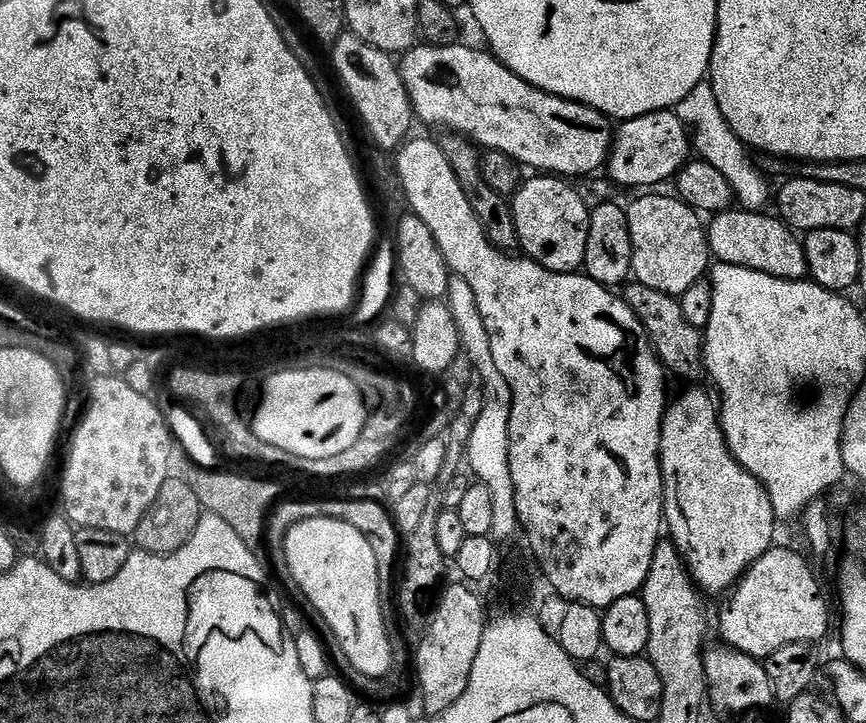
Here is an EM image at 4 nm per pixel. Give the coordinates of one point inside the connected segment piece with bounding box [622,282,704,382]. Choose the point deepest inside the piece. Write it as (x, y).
(680, 347)

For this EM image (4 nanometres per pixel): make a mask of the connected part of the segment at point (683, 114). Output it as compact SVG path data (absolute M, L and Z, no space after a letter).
M697 90L686 94L686 98L676 105L674 109L676 117L683 122L690 131L690 139L693 151L699 159L709 162L729 182L733 197L741 209L745 211L763 211L766 204L771 201L770 186L761 172L754 166L749 155L747 145L734 135L733 130L721 107L718 106L718 98L714 98L711 90Z

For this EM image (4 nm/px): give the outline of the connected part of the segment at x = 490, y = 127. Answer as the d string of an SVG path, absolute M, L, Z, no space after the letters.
M457 42L449 47L418 44L403 53L399 63L400 76L407 88L415 117L428 124L437 124L449 133L467 137L472 144L484 150L506 154L525 169L536 168L537 173L551 174L557 178L588 176L605 167L612 150L614 128L603 112L588 108L577 100L564 100L549 92L538 90L530 82L518 78L491 51L479 52L476 48L463 48Z

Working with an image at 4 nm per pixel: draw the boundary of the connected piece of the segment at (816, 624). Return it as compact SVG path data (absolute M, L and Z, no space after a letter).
M773 546L769 548L766 554L762 554L762 558L758 558L754 563L750 565L748 571L740 577L739 584L735 588L731 589L730 595L727 597L728 605L720 612L720 636L719 639L724 644L735 648L742 654L750 655L757 658L767 658L775 654L776 651L782 650L784 646L790 646L791 643L802 643L808 645L815 645L815 640L820 640L828 632L828 604L824 601L824 596L820 593L820 584L816 581L816 576L812 573L812 568L799 556L796 552L791 552L788 548L779 548L779 546Z

